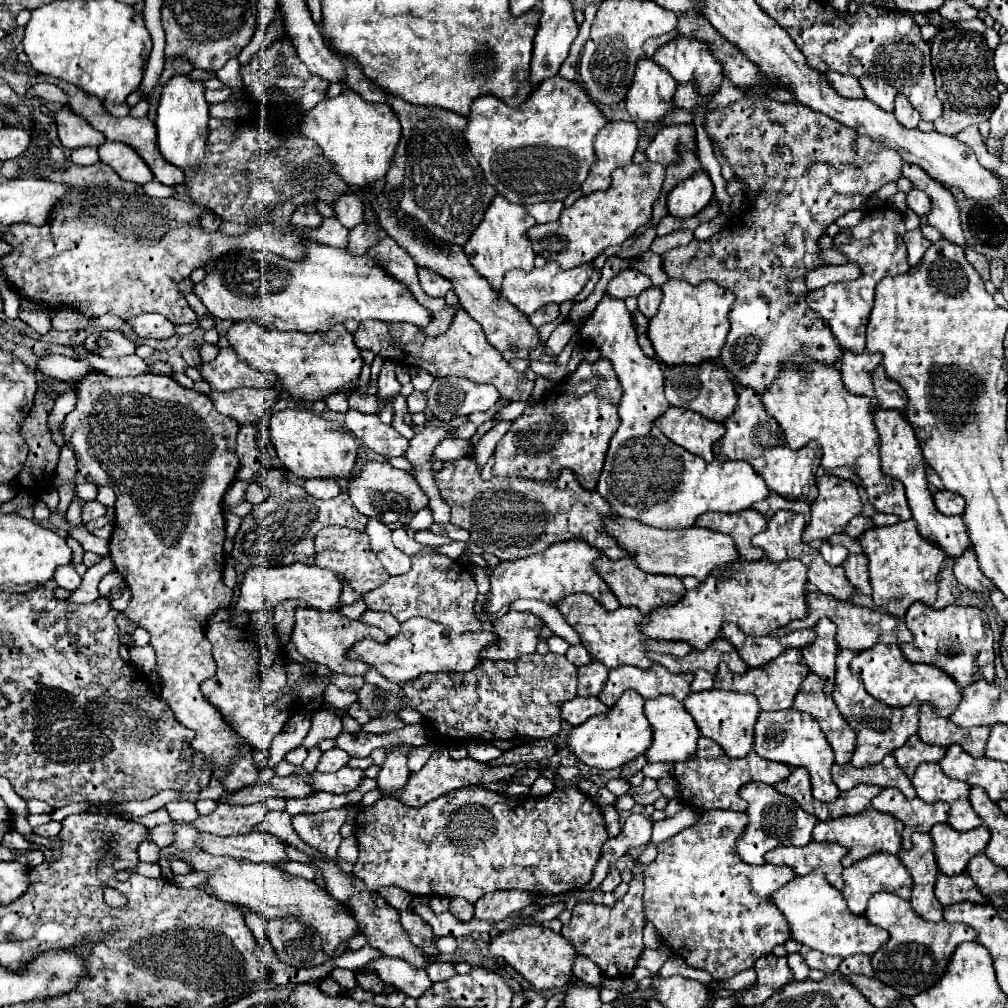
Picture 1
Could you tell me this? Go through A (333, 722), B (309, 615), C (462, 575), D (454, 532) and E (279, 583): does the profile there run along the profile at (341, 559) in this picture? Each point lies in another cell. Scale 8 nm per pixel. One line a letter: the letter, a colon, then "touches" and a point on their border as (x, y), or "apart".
A: apart
B: apart
C: touches (377, 587)
D: apart
E: touches (330, 570)

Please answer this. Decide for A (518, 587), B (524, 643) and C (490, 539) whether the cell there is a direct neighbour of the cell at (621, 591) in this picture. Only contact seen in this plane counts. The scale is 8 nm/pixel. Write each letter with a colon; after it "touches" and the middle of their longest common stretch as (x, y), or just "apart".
A: touches (604, 580)
B: apart
C: touches (614, 559)

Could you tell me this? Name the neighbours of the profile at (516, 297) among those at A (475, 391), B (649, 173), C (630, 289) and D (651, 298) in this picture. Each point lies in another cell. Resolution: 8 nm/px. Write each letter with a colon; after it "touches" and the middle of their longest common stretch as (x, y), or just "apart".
A: apart
B: touches (568, 268)
C: apart
D: apart

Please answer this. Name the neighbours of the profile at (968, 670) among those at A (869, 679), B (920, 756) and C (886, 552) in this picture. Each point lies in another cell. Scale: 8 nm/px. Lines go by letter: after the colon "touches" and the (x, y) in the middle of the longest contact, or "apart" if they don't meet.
A: touches (929, 664)
B: apart
C: touches (916, 602)

